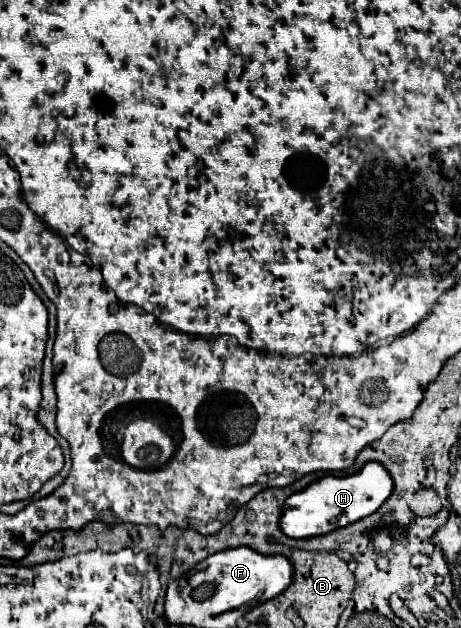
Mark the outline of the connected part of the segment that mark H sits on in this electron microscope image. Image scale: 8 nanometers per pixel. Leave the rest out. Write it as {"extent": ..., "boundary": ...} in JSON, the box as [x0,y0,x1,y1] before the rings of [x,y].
{"extent":[279,461,393,539],"boundary":[[[367,461],[361,471],[349,477],[323,477],[303,491],[297,491],[285,501],[283,517],[279,521],[285,535],[293,539],[325,535],[337,527],[345,527],[357,519],[375,513],[393,493],[393,479],[377,461]]]}

